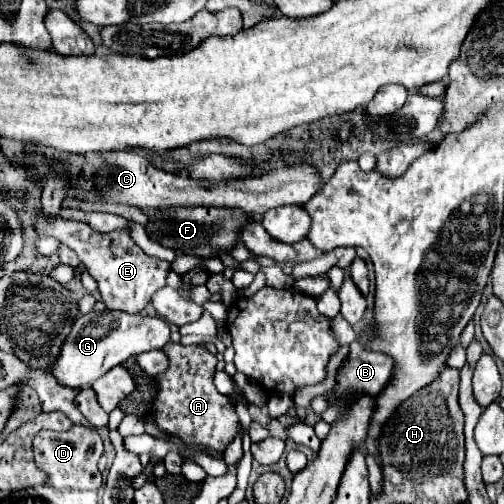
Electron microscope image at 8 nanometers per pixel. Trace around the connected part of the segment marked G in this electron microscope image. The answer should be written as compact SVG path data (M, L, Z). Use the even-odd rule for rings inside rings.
M88 312L74 320L60 354L50 364L48 372L60 386L68 388L90 388L100 376L114 366L122 364L130 356L164 348L170 342L170 326L158 316L128 316L126 312Z

